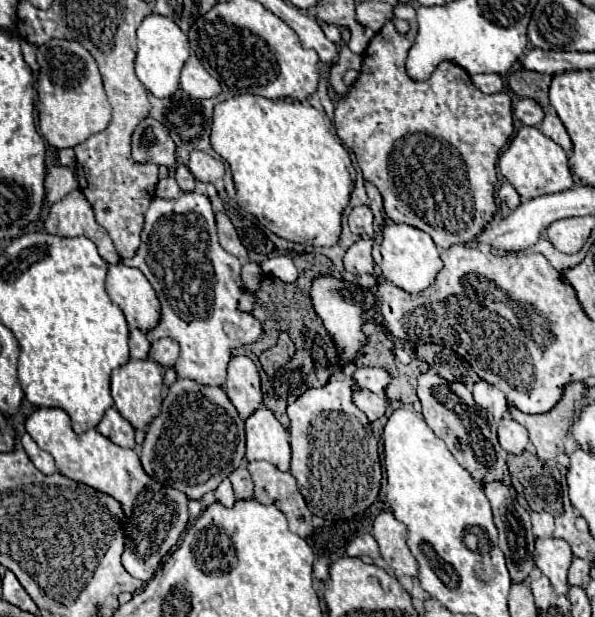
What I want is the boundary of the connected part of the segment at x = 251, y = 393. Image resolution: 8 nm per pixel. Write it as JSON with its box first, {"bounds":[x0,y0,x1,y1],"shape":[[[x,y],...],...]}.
{"bounds":[224,355,262,419],"shape":[[[240,355],[230,359],[224,391],[244,419],[250,417],[262,405],[260,375],[258,367],[250,357]]]}

